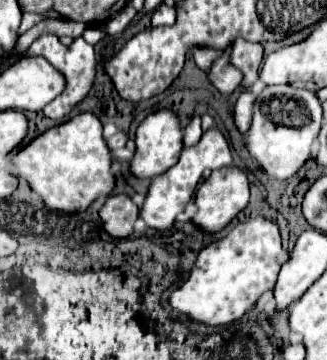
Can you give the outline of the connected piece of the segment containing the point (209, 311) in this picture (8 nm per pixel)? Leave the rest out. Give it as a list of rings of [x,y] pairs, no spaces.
[[[257,216],[247,222],[239,222],[227,236],[205,246],[189,270],[189,276],[169,294],[169,306],[179,316],[205,326],[223,326],[243,318],[259,296],[273,290],[281,266],[291,258],[291,252],[283,248],[279,228],[275,222]]]

